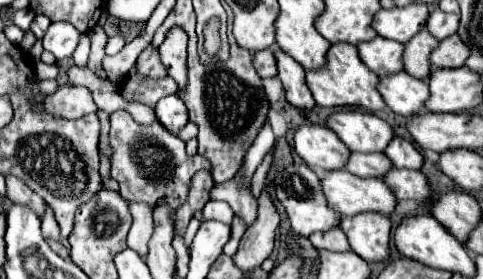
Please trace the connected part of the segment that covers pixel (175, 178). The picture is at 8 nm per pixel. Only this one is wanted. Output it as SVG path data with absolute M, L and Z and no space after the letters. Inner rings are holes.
M127 111L111 113L109 145L113 151L111 177L119 183L121 195L127 201L141 201L149 207L169 205L175 211L181 207L181 203L185 203L193 175L203 169L211 171L209 159L199 153L189 157L185 153L185 143L161 127L159 121L151 125L139 125Z

